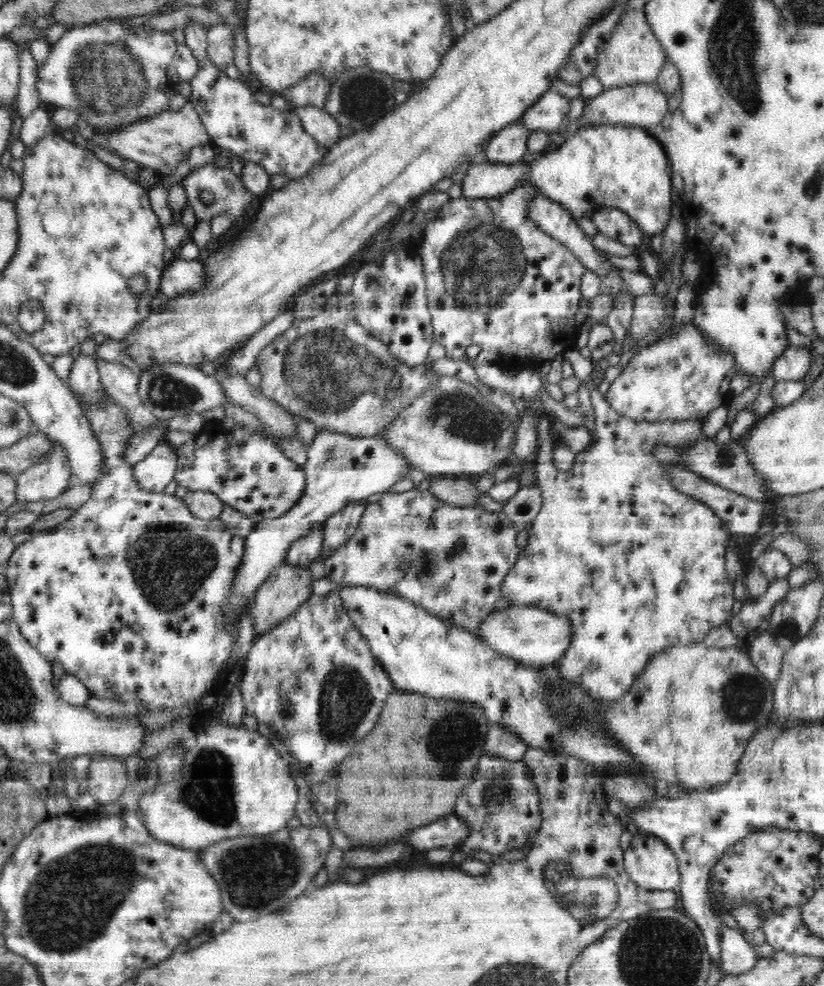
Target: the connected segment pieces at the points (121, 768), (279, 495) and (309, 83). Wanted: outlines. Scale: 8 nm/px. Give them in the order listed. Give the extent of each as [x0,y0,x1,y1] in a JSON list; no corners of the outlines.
[[88,756,129,805],[175,416,306,525],[280,72,330,110]]

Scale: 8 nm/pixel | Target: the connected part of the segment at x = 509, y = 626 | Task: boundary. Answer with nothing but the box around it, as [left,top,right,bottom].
[478,605,572,667]

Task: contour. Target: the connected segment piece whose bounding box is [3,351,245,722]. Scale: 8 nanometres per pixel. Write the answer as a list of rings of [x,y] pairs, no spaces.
[[[76,351],[72,369],[64,382],[72,389],[92,426],[94,435],[100,442],[105,459],[102,462],[104,463],[104,474],[88,488],[90,498],[74,512],[69,520],[57,528],[39,533],[34,532],[31,537],[19,539],[18,545],[7,560],[3,571],[8,579],[13,616],[20,627],[22,636],[34,645],[37,652],[40,652],[52,665],[62,664],[67,673],[78,677],[84,683],[92,696],[115,699],[120,702],[140,702],[148,711],[167,710],[167,712],[173,712],[173,716],[175,716],[173,722],[182,722],[184,720],[178,714],[184,712],[189,703],[197,702],[204,696],[216,694],[220,672],[234,650],[234,642],[238,638],[238,623],[230,621],[224,615],[224,608],[230,602],[230,596],[234,590],[234,580],[238,576],[238,570],[240,570],[240,564],[244,558],[245,538],[234,533],[232,529],[228,529],[228,526],[223,524],[220,518],[206,520],[206,522],[197,518],[188,509],[188,505],[176,495],[157,496],[139,487],[132,474],[133,466],[124,462],[124,452],[126,452],[128,440],[136,432],[130,428],[130,423],[124,415],[124,409],[106,395],[100,381],[98,367],[96,367],[97,359]]]

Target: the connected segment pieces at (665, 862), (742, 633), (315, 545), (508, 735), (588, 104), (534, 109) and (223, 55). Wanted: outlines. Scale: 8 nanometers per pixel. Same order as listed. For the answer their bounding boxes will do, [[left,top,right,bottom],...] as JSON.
[[623,833,681,892],[727,577,790,650],[284,527,324,568],[484,724,530,760],[581,83,668,128],[518,89,569,132],[206,23,235,69]]

